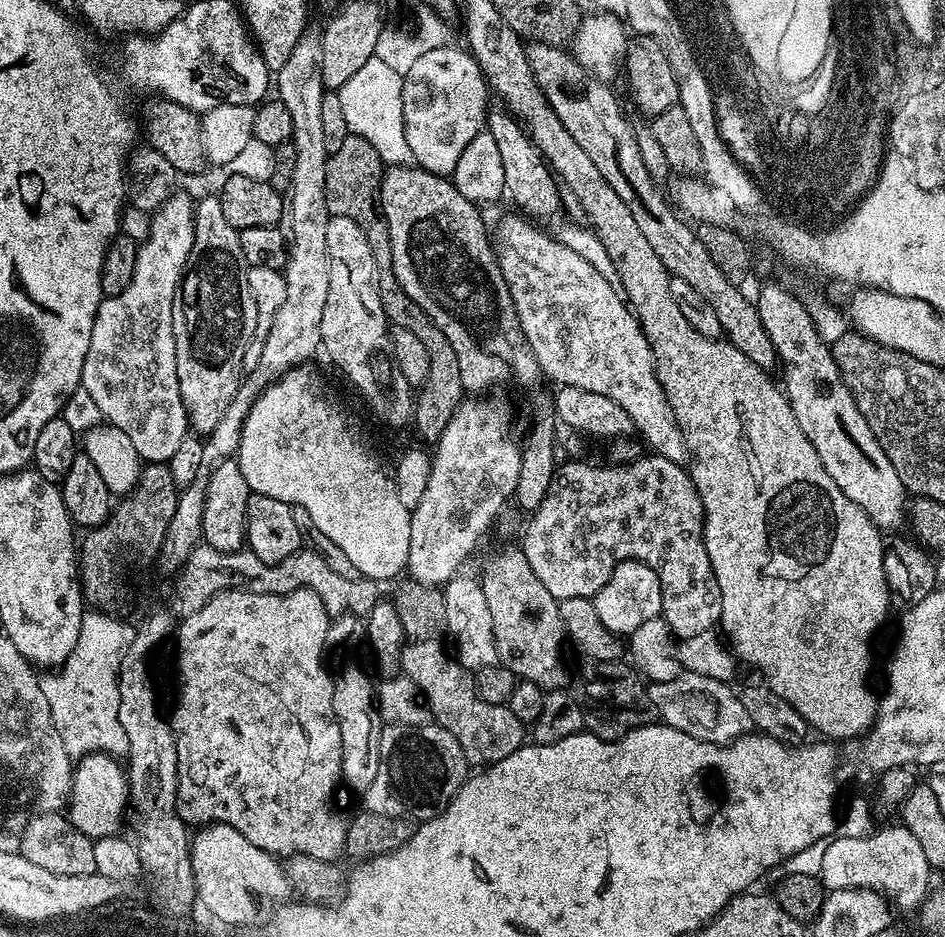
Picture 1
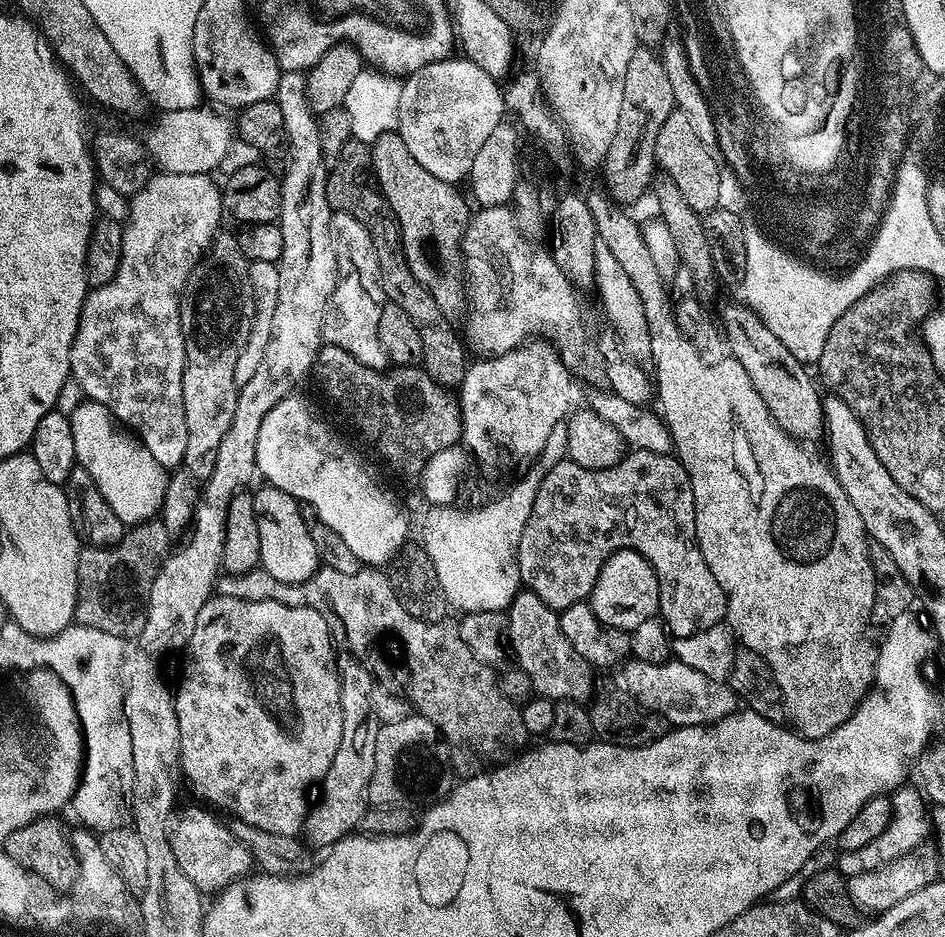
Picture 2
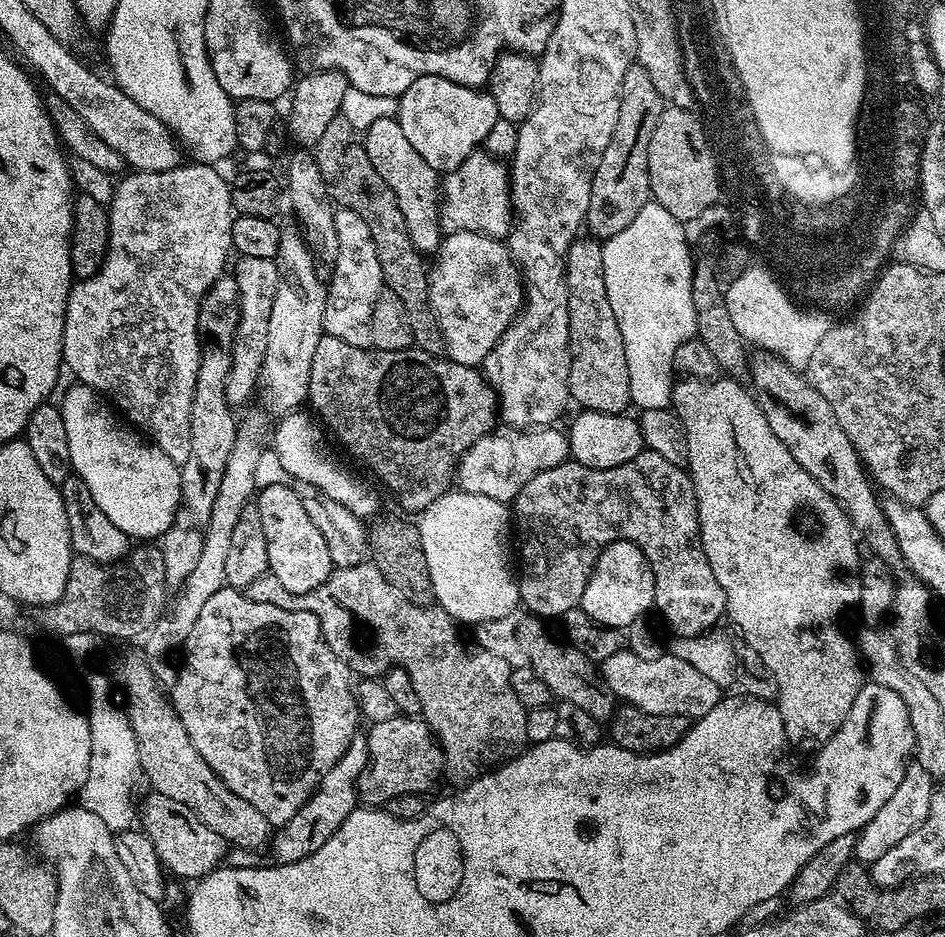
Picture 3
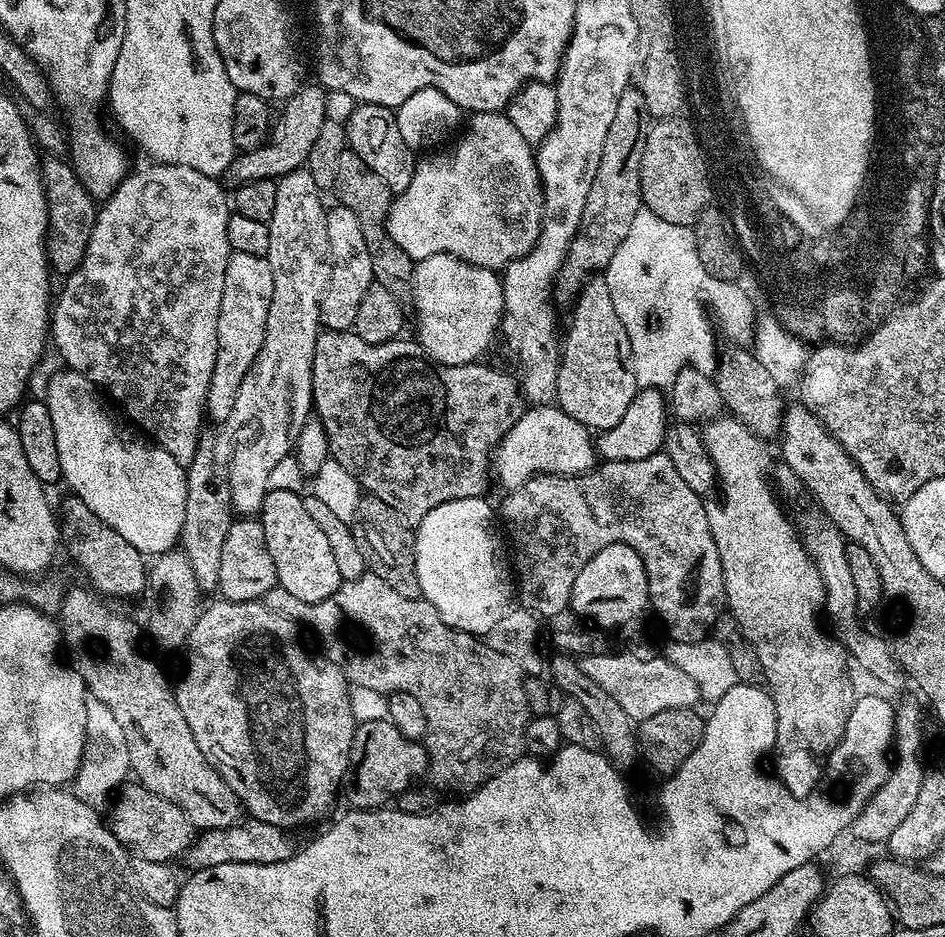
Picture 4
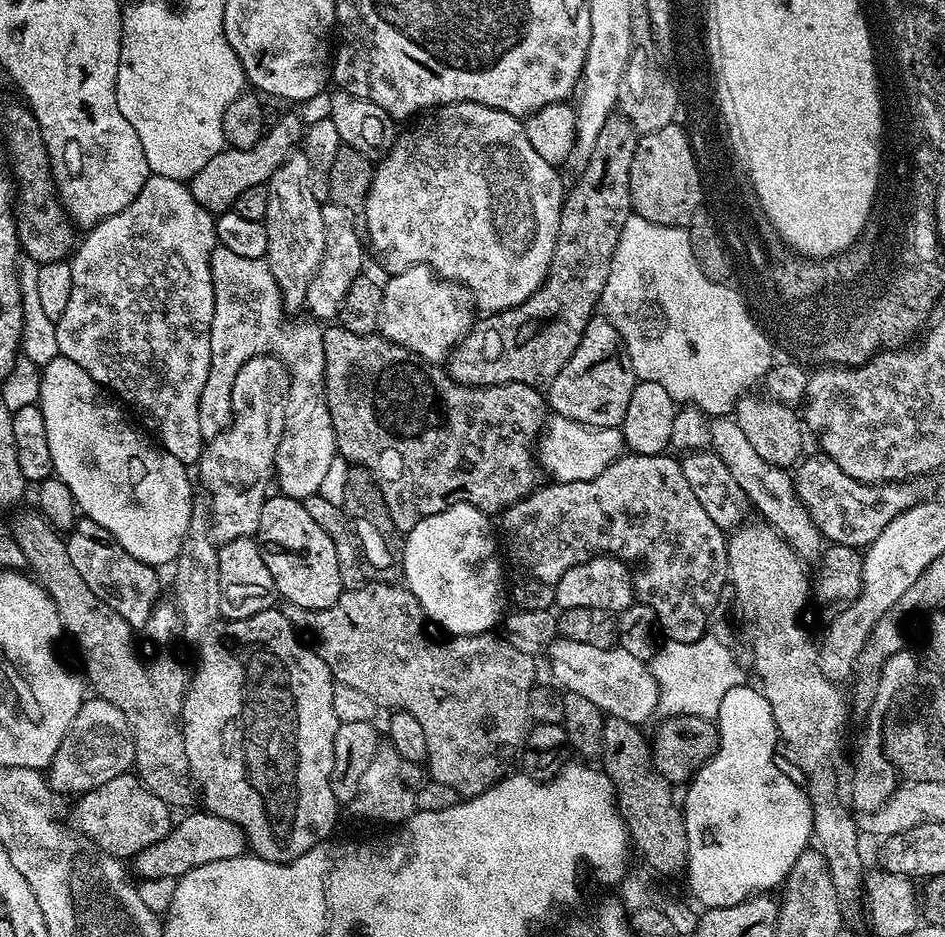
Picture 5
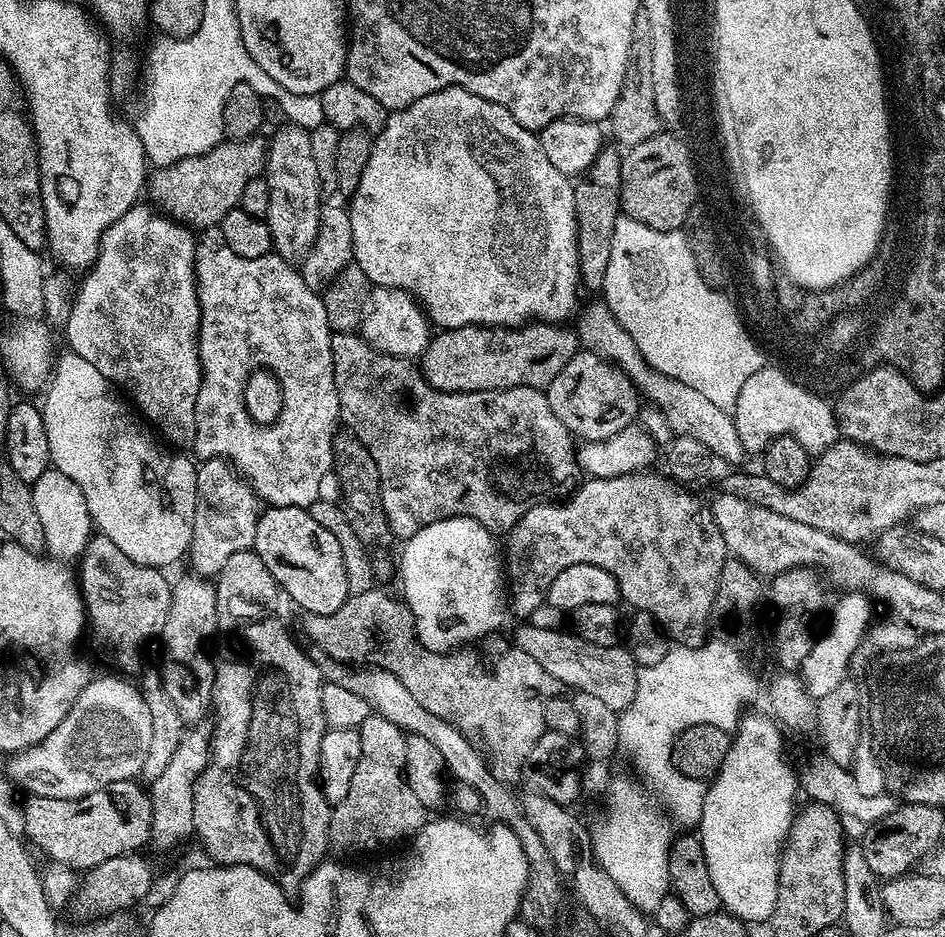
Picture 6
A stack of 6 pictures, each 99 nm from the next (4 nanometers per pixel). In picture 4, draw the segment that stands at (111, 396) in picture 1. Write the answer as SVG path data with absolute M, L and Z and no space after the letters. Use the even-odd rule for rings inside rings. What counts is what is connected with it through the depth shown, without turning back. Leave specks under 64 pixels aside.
M149 163L149 168L129 171L119 186L112 191L99 205L94 230L90 234L90 242L84 251L78 270L74 270L59 285L54 307L50 312L50 340L60 351L71 371L82 374L97 388L103 390L109 397L113 396L124 407L123 415L141 433L149 432L151 439L160 447L165 448L174 458L174 462L188 465L194 458L196 448L200 445L202 429L200 423L206 420L206 405L210 378L214 374L214 362L218 342L218 314L222 306L222 286L226 282L226 262L230 255L228 247L228 217L230 215L230 200L220 189L219 179L202 174L198 170L190 170L190 166L174 166L173 164Z

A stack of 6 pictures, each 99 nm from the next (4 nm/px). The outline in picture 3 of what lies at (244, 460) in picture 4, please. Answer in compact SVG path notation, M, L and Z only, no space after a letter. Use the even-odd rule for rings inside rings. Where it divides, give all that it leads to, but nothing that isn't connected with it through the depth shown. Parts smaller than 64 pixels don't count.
M281 231L278 267L282 275L278 282L278 290L274 294L274 306L270 306L270 330L266 330L266 354L262 358L258 381L258 396L260 392L260 400L264 403L265 410L273 412L273 417L276 418L297 411L307 401L310 362L314 362L314 350L320 339L326 335L323 324L327 300L326 284L324 280L320 281L316 277L316 264L318 265L317 257L313 256L311 248L299 231Z

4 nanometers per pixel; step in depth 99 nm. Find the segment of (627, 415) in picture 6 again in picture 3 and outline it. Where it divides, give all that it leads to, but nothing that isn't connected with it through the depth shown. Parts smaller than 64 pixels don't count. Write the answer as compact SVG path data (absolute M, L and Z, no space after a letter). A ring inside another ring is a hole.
M581 235L570 246L564 259L564 277L568 291L568 313L570 314L570 382L568 395L573 401L580 403L581 409L609 412L618 415L625 411L624 407L632 404L630 398L630 370L626 370L626 346L622 346L622 330L618 330L618 318L614 318L614 310L610 306L610 298L606 298L606 278L602 270L602 244L591 235Z

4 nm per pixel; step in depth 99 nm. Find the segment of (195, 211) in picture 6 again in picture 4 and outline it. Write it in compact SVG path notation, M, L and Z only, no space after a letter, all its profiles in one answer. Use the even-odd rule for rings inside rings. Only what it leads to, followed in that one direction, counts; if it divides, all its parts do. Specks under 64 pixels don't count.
M305 83L294 95L283 101L284 113L278 116L268 137L268 143L263 144L253 152L240 152L230 165L230 176L236 182L246 180L274 180L290 174L296 168L307 165L308 155L319 131L322 130L327 114L326 92L319 83Z

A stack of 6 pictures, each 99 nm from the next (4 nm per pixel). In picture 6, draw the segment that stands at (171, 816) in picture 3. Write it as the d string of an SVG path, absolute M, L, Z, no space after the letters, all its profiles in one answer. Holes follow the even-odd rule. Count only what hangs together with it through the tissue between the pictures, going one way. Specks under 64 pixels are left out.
M135 779L118 781L114 785L116 804L112 801L111 791L90 793L80 800L59 800L58 798L38 797L29 795L28 801L22 804L22 820L24 816L24 832L28 840L44 856L49 856L56 866L69 870L87 870L96 868L110 858L136 854L140 847L152 839L152 798L147 791L139 788Z

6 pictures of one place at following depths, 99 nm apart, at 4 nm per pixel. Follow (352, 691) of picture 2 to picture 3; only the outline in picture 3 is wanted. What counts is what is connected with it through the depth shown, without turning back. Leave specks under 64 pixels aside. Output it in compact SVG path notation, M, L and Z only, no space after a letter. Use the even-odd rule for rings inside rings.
M357 734L346 746L346 754L326 770L326 774L320 779L318 787L312 791L312 797L306 801L284 824L279 825L273 831L270 837L270 849L272 848L271 859L277 864L289 864L290 862L302 862L302 858L310 858L314 850L319 850L328 839L330 839L334 830L346 822L346 818L355 808L358 807L358 797L356 787L358 778L366 766L368 757L368 737L364 734Z

